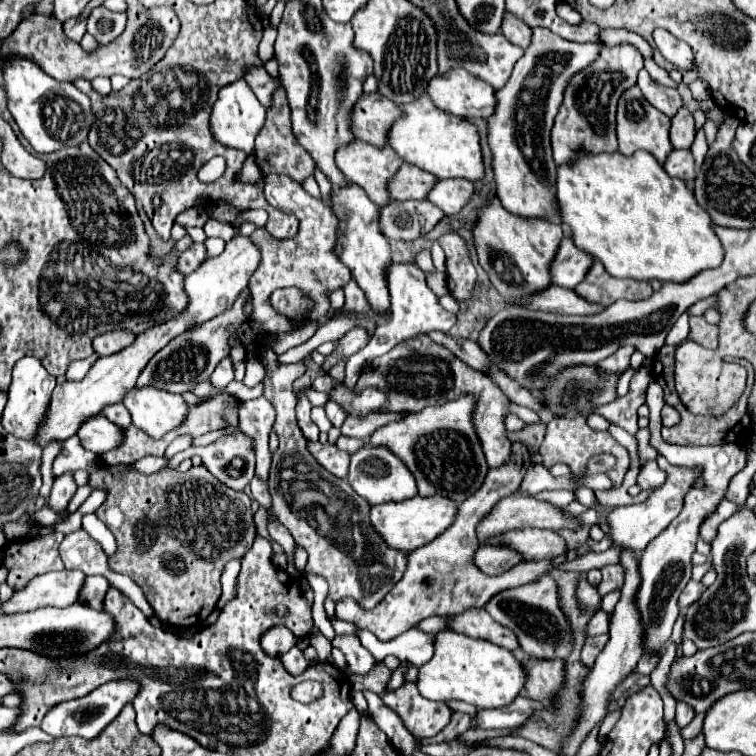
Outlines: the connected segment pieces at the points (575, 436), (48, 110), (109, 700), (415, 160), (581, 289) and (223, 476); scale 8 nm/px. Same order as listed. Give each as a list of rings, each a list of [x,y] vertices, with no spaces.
[[[576,416],[576,418],[554,418],[548,422],[548,430],[546,430],[546,436],[544,436],[544,442],[540,446],[540,454],[544,458],[544,466],[550,468],[554,466],[556,462],[564,462],[572,468],[572,474],[584,474],[586,472],[586,462],[588,458],[596,456],[596,454],[602,454],[602,452],[608,452],[608,454],[614,454],[616,456],[616,466],[612,472],[608,472],[610,480],[614,482],[614,486],[620,486],[622,484],[622,478],[630,466],[630,456],[628,456],[628,450],[624,446],[620,446],[610,432],[596,432],[592,430],[588,424],[586,424],[586,418],[584,416]]]
[[[6,56],[6,62],[4,62],[4,90],[6,90],[8,108],[12,112],[12,118],[16,120],[22,136],[30,142],[30,146],[38,154],[50,154],[50,152],[56,152],[58,148],[78,146],[78,144],[86,142],[90,126],[92,126],[92,108],[90,108],[90,100],[74,84],[58,82],[58,80],[46,76],[46,72],[42,72],[42,68],[38,68],[38,64],[34,64],[30,58]]]
[[[136,680],[106,682],[100,688],[96,688],[94,692],[90,692],[86,698],[78,698],[78,700],[70,700],[70,702],[62,702],[62,704],[54,706],[44,716],[40,728],[46,734],[88,734],[90,728],[94,728],[94,736],[98,736],[102,732],[102,728],[106,728],[120,714],[120,710],[134,700],[134,696],[138,694],[138,688],[140,688],[140,684]]]
[[[422,96],[410,104],[402,104],[400,108],[402,108],[404,116],[400,120],[396,120],[394,128],[390,130],[388,144],[400,154],[400,158],[404,162],[414,164],[414,166],[438,176],[440,180],[464,178],[464,180],[480,182],[484,178],[480,134],[474,124],[436,108],[428,96]]]
[[[596,260],[590,272],[586,274],[586,278],[576,286],[576,292],[590,302],[600,302],[604,306],[610,306],[620,298],[626,298],[626,300],[650,298],[652,286],[650,282],[646,284],[646,282],[614,278],[602,268],[602,262]]]
[[[234,432],[218,438],[208,446],[194,448],[202,456],[204,466],[226,486],[234,490],[244,490],[254,478],[254,444],[244,432]]]

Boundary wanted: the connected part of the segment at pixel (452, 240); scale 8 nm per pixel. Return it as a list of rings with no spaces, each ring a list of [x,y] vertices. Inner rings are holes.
[[[448,232],[442,234],[438,242],[446,252],[446,284],[450,294],[458,302],[470,300],[476,286],[476,268],[470,262],[470,250],[466,246],[466,240],[456,232]]]

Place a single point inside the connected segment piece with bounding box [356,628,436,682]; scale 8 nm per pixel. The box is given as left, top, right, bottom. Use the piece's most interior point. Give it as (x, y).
(416, 646)

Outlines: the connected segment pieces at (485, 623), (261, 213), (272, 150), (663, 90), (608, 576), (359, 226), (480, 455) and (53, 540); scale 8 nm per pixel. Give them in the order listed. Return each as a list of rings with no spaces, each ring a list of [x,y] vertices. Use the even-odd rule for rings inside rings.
[[[472,608],[470,612],[454,616],[454,620],[450,622],[450,626],[452,626],[454,632],[462,632],[462,634],[472,636],[472,638],[490,640],[492,644],[498,644],[498,646],[508,648],[512,652],[516,648],[520,648],[518,638],[514,636],[514,632],[510,632],[510,628],[494,622],[484,608],[482,610]]]
[[[252,209],[247,210],[244,214],[241,213],[234,222],[232,222],[232,227],[239,228],[243,223],[243,219],[252,222],[256,225],[256,228],[264,226],[267,222],[268,214],[263,209]]]
[[[278,90],[274,94],[274,104],[268,108],[264,126],[256,138],[254,156],[256,156],[256,162],[264,174],[278,172],[278,174],[286,174],[286,176],[294,178],[296,182],[302,182],[306,176],[310,176],[314,172],[314,160],[298,144],[298,140],[294,140],[294,134],[290,128],[290,106],[288,106],[284,90]]]
[[[640,70],[640,74],[638,74],[638,88],[642,90],[644,98],[654,108],[658,108],[660,112],[664,112],[668,118],[672,118],[678,112],[678,108],[682,106],[682,98],[680,98],[678,90],[660,86],[658,82],[654,82],[650,78],[650,74],[646,70]]]
[[[616,564],[616,566],[604,566],[602,568],[602,582],[598,586],[598,594],[608,594],[614,588],[622,588],[622,578],[624,578],[624,570]]]
[[[348,184],[346,188],[334,188],[332,210],[340,220],[340,240],[336,246],[340,260],[350,268],[358,286],[366,294],[370,308],[374,308],[374,312],[378,312],[380,316],[390,318],[390,292],[386,290],[384,268],[388,268],[392,260],[390,260],[390,244],[386,236],[382,236],[378,224],[378,206],[372,200],[368,200],[366,192],[360,186]]]
[[[468,394],[442,406],[426,406],[420,412],[408,414],[400,422],[390,422],[386,428],[378,428],[370,438],[370,446],[386,444],[414,474],[420,496],[442,494],[460,504],[482,486],[488,472],[488,464],[472,424],[474,404],[474,394]]]
[[[54,532],[44,538],[14,540],[4,548],[4,562],[8,568],[6,583],[14,590],[24,588],[34,577],[50,571],[63,570],[59,554],[64,534]]]

